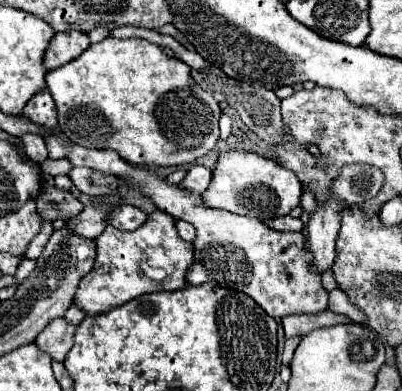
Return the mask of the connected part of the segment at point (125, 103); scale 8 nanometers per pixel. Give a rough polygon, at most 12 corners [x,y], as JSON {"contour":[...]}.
{"contour":[[107,37],[47,71],[59,129],[131,165],[187,165],[219,103],[183,61]]}

